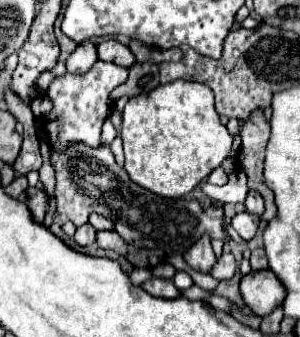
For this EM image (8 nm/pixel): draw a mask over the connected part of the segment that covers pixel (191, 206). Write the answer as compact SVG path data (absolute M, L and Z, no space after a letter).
M73 145L71 149L67 149L67 153L55 153L51 151L51 163L55 167L55 199L57 199L57 213L67 215L69 221L73 221L77 227L87 223L87 217L91 213L99 213L103 217L109 217L115 223L115 231L131 245L135 247L159 247L165 253L183 253L185 249L189 249L203 233L211 235L213 241L213 249L215 255L219 258L221 255L221 247L225 243L225 233L223 233L223 209L211 205L209 209L201 209L201 205L197 201L187 201L187 199L163 199L155 193L145 191L143 187L135 185L123 167L119 167L115 163L115 157L111 153L109 147L99 147L99 149L87 149L87 145Z

